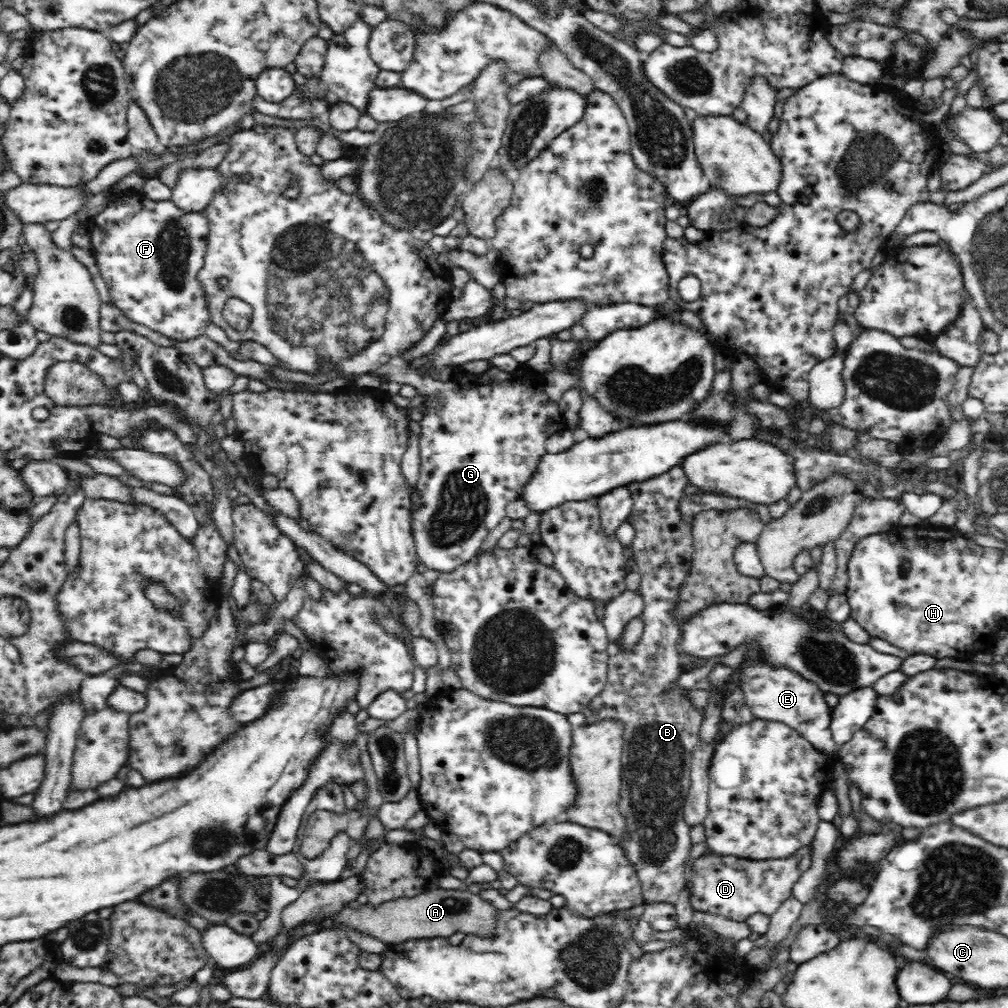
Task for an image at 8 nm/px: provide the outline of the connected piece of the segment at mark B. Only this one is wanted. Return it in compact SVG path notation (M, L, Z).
M681 466L664 471L640 482L628 485L634 504L627 518L635 530L633 538L633 560L635 569L641 576L638 592L643 596L644 608L641 614L643 632L636 646L628 652L612 652L608 660L608 674L602 692L596 695L585 707L583 713L586 725L599 719L618 717L624 722L623 745L623 786L621 787L621 814L627 818L629 836L622 846L627 860L635 867L642 885L643 903L666 902L674 892L686 886L685 865L692 848L690 830L684 822L684 802L688 798L691 785L692 756L700 744L700 723L703 711L698 710L687 697L687 690L678 688L676 682L681 672L679 653L679 625L676 624L671 610L676 607L679 586L687 577L693 555L693 536L691 525L684 525L679 511L685 486L689 480Z

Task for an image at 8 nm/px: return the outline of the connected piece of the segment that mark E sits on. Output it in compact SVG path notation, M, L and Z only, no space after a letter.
M756 662L752 666L738 666L740 688L744 692L744 700L754 718L784 721L794 727L802 737L808 739L821 753L837 760L836 742L834 742L829 722L831 708L825 703L824 692L816 684L804 679L788 668L775 668L767 662Z

